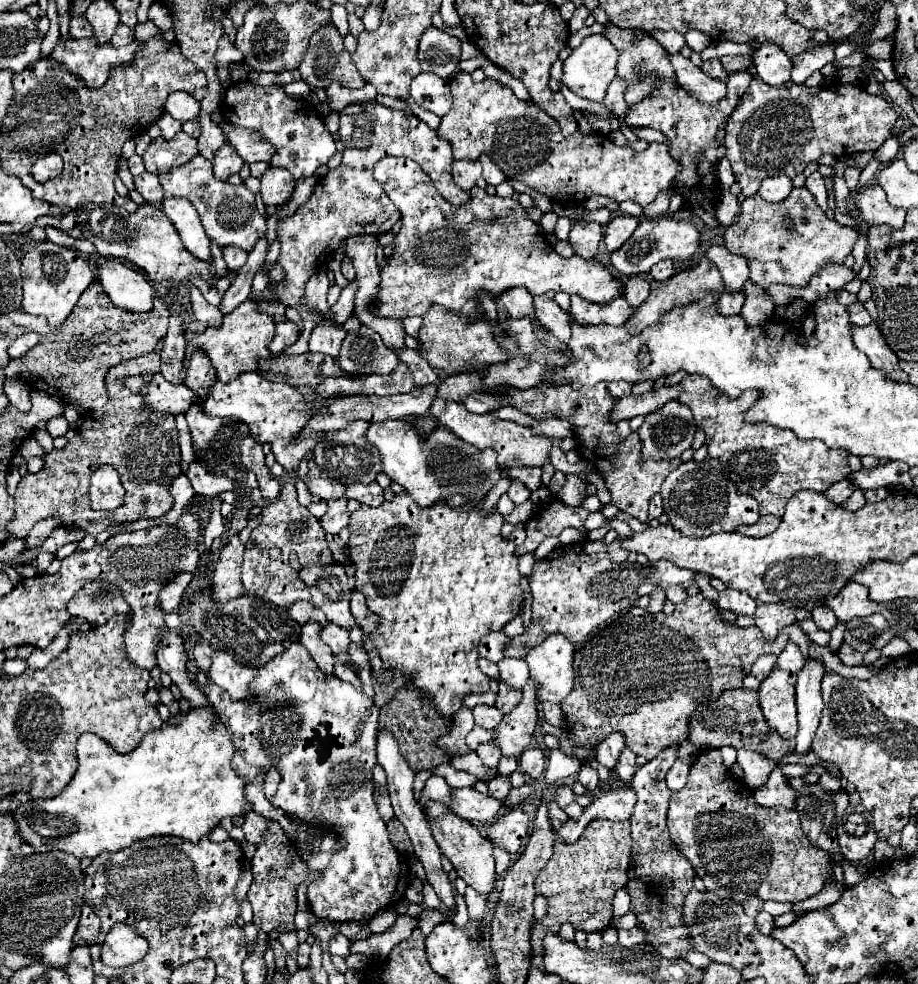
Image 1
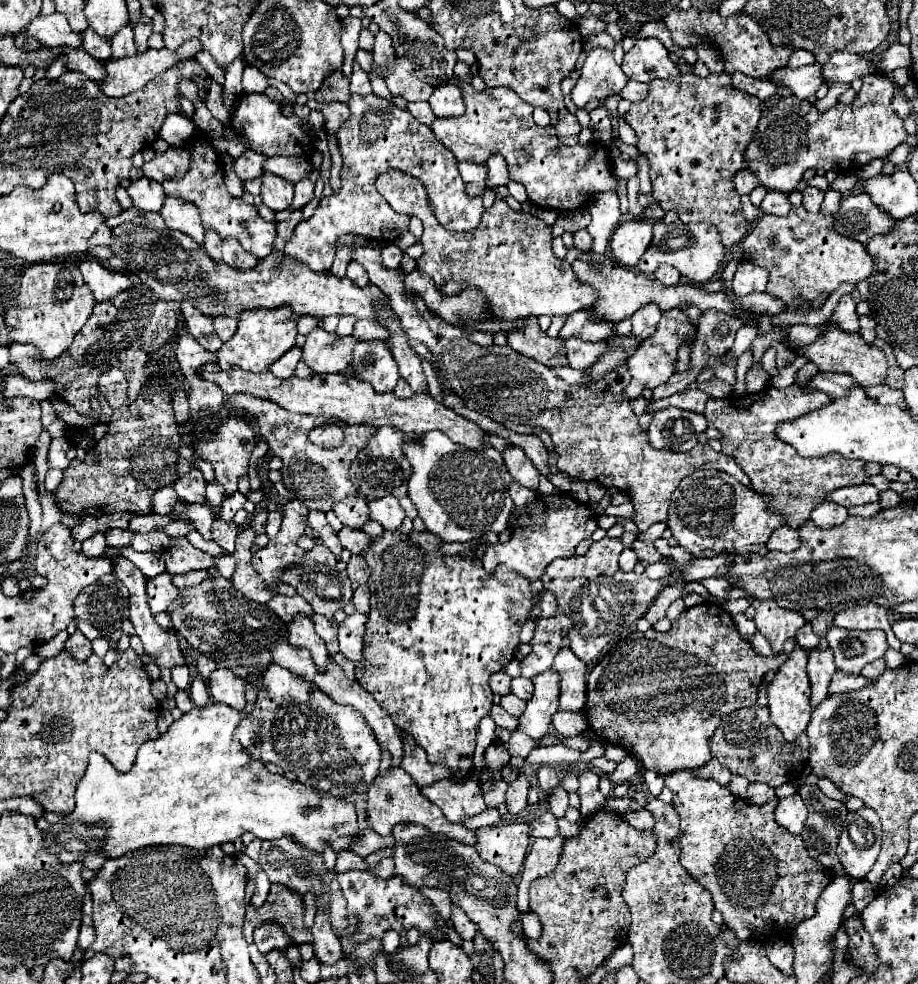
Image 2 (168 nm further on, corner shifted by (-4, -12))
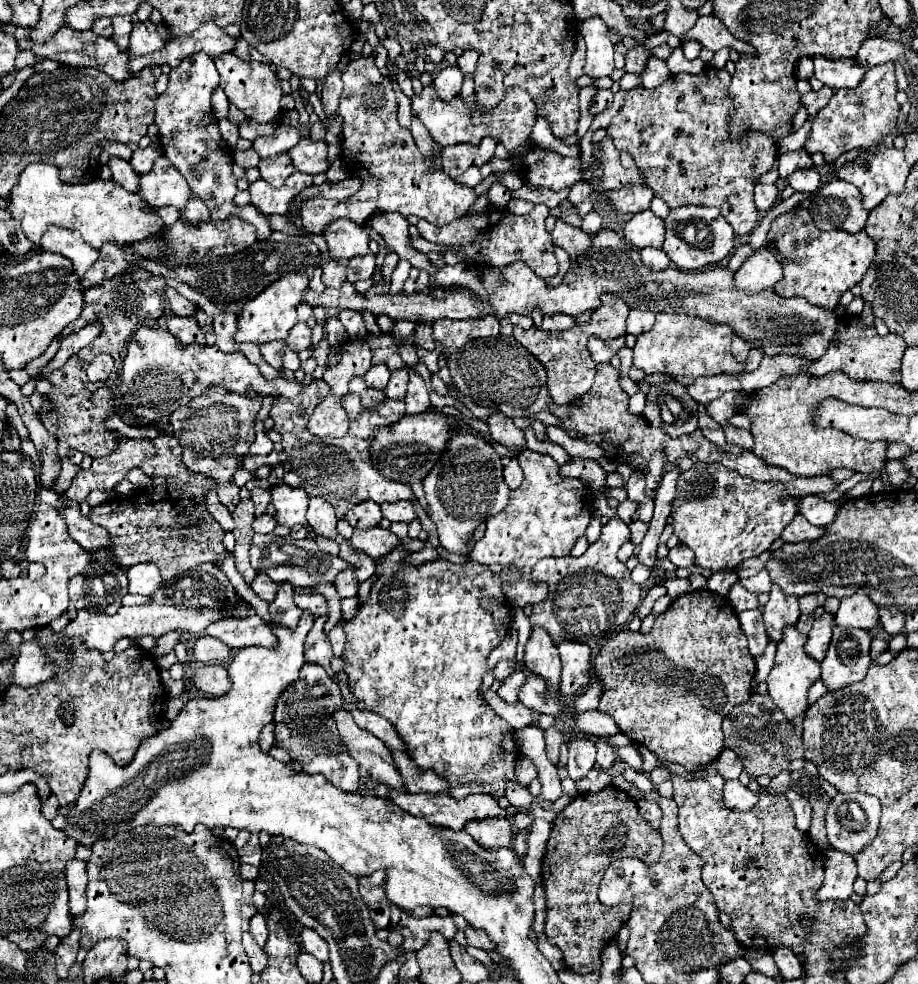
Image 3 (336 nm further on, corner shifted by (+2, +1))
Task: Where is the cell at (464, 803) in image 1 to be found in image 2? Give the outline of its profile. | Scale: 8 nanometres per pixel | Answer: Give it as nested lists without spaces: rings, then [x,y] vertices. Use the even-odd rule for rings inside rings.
[[[441,779],[429,787],[423,787],[421,793],[429,801],[433,801],[451,823],[463,823],[463,819],[475,817],[487,807],[475,779],[459,783],[451,779]]]

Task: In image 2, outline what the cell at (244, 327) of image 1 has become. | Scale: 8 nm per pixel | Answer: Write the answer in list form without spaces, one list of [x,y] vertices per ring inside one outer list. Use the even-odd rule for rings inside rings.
[[[287,307],[279,309],[249,309],[239,315],[239,327],[237,333],[223,343],[223,347],[217,351],[217,361],[223,371],[227,371],[231,365],[239,365],[245,371],[261,373],[271,367],[273,361],[277,361],[285,351],[289,351],[295,345],[295,321],[293,311]]]

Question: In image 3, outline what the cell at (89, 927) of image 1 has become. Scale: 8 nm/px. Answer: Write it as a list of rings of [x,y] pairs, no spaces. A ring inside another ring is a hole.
[[[69,860],[65,866],[65,878],[69,888],[69,906],[71,914],[79,916],[85,912],[85,888],[87,888],[87,862]]]

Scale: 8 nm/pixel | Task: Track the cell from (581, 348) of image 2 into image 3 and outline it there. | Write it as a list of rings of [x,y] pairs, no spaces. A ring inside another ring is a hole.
[[[625,336],[621,338],[613,338],[613,340],[599,340],[599,338],[591,338],[589,340],[589,352],[591,358],[601,364],[601,362],[609,362],[623,346],[625,346]]]

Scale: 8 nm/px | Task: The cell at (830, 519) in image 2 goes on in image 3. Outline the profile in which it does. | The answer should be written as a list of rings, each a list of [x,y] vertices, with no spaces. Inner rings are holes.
[[[805,496],[799,506],[799,512],[809,520],[809,524],[815,524],[815,526],[831,524],[835,520],[837,510],[839,506],[835,502],[825,502],[819,496]]]

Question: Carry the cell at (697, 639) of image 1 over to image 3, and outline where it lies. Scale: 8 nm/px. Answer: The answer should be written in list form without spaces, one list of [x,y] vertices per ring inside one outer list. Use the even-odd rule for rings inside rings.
[[[695,590],[673,600],[671,606],[655,618],[655,626],[649,634],[623,630],[601,648],[595,658],[595,674],[605,686],[605,692],[597,710],[609,714],[623,734],[647,746],[659,760],[681,764],[689,772],[697,772],[723,752],[721,722],[737,704],[749,700],[753,672],[755,666],[747,648],[747,636],[741,630],[729,598],[711,590]]]

